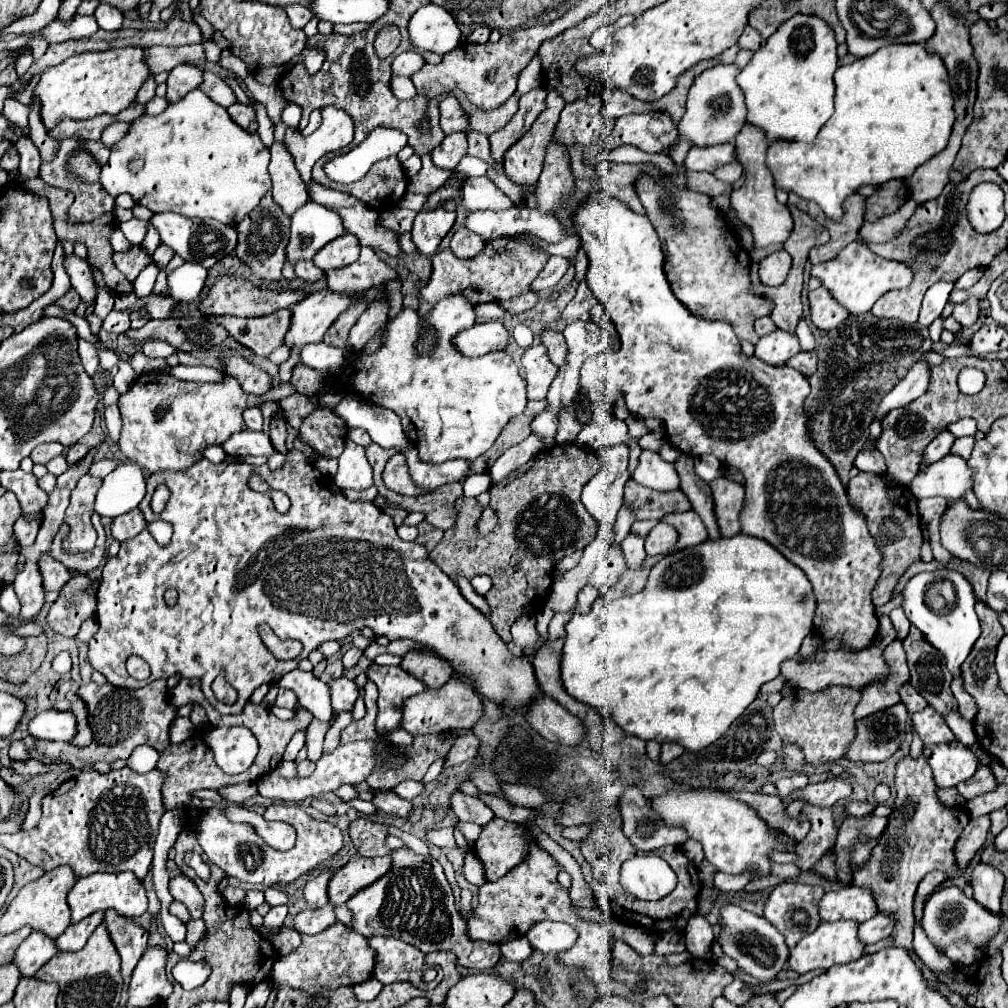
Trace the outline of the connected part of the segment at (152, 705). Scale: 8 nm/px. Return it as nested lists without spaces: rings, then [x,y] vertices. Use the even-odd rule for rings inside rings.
[[[157,679],[143,689],[121,689],[113,685],[81,685],[79,697],[87,703],[89,725],[93,729],[93,743],[89,747],[75,747],[64,742],[34,739],[33,749],[45,757],[45,761],[63,761],[71,767],[81,767],[85,761],[127,759],[135,747],[151,745],[163,751],[169,745],[169,725],[175,719],[175,707],[167,701],[165,679]]]

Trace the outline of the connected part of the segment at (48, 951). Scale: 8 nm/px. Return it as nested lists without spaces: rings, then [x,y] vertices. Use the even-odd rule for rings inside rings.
[[[31,931],[31,935],[19,945],[17,953],[15,953],[15,963],[19,965],[21,969],[21,975],[29,977],[29,975],[35,975],[37,969],[41,965],[45,965],[53,955],[57,955],[57,945],[55,945],[55,939],[49,941],[43,933],[37,933],[37,931]]]

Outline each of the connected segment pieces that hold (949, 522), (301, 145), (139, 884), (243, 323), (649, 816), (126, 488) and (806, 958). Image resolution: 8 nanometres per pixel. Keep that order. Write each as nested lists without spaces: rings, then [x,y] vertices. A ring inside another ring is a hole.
[[[955,501],[947,507],[947,511],[941,515],[939,531],[941,531],[941,543],[943,547],[969,563],[979,565],[985,559],[977,559],[973,547],[967,543],[967,529],[971,523],[985,519],[985,513],[982,510],[971,509],[967,507],[965,501]],[[965,505],[965,507],[963,507]]]
[[[327,106],[321,113],[323,123],[315,133],[305,137],[297,127],[287,127],[285,131],[285,145],[295,157],[297,171],[305,183],[311,181],[311,167],[319,157],[339,151],[353,141],[353,119],[345,111]]]
[[[129,871],[93,873],[89,877],[81,877],[69,891],[67,903],[71,907],[71,923],[81,921],[95,911],[107,911],[109,907],[113,907],[119,915],[125,917],[139,917],[147,911],[147,895],[145,895],[143,881],[137,881],[137,877],[133,877],[133,873]]]
[[[281,309],[269,317],[205,317],[207,321],[217,321],[223,325],[239,343],[251,347],[257,355],[267,357],[273,349],[285,343],[285,333],[289,331],[291,309]]]
[[[627,787],[623,791],[619,797],[619,809],[623,813],[623,831],[639,851],[649,853],[669,843],[679,845],[687,839],[683,829],[663,825],[657,813],[647,807],[647,801],[637,787]]]
[[[119,463],[117,469],[103,479],[95,501],[95,511],[101,517],[115,519],[135,509],[143,497],[145,477],[141,467],[135,463]]]
[[[835,921],[835,923],[821,923],[813,933],[803,937],[789,953],[789,965],[799,975],[815,969],[829,969],[831,965],[849,963],[863,955],[865,945],[857,941],[857,921]]]

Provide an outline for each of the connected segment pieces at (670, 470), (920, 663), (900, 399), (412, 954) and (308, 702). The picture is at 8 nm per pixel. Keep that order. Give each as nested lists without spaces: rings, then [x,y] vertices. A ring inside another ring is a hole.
[[[641,449],[639,465],[633,473],[633,479],[657,491],[679,489],[679,475],[673,463],[667,463],[659,453],[649,451],[649,449]]]
[[[911,627],[909,635],[903,641],[907,663],[911,671],[911,685],[925,697],[925,701],[939,711],[941,715],[949,715],[959,711],[957,701],[951,693],[951,679],[949,669],[945,669],[945,657]]]
[[[919,359],[911,369],[909,373],[905,375],[905,379],[901,379],[889,395],[883,397],[879,409],[875,411],[875,419],[883,419],[891,409],[895,407],[901,407],[901,405],[907,405],[911,403],[913,399],[921,397],[925,393],[925,389],[929,387],[929,363],[925,359]]]
[[[371,937],[369,945],[377,951],[373,977],[383,985],[395,981],[413,981],[419,985],[423,975],[423,953],[413,945],[393,937]]]
[[[289,671],[277,685],[295,691],[299,705],[307,707],[321,723],[331,719],[333,707],[329,701],[329,687],[319,677],[315,677],[313,671]]]

